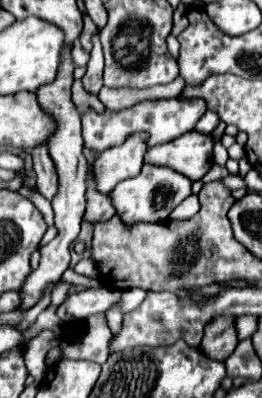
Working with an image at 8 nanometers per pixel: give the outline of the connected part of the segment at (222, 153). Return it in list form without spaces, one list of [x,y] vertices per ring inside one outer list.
[[[221,122],[219,124],[219,128],[213,132],[213,136],[215,136],[215,146],[213,148],[213,162],[220,166],[225,166],[229,156],[227,149],[223,147],[221,144],[221,136],[223,136],[223,130],[225,130],[225,122]]]

